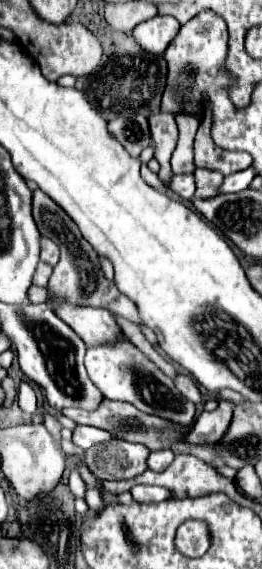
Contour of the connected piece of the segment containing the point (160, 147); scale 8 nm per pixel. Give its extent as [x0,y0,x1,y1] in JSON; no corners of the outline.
[148,112,178,184]

